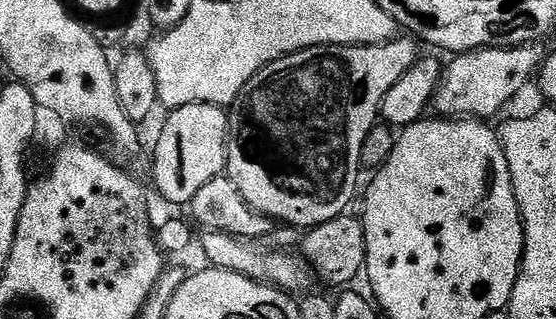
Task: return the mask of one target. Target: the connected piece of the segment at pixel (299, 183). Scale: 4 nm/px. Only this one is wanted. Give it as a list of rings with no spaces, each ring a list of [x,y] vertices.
[[[396,38],[388,40],[386,44],[322,44],[320,48],[306,48],[300,52],[289,54],[280,60],[274,60],[269,66],[265,66],[237,94],[235,103],[230,105],[227,118],[227,166],[226,175],[237,186],[237,190],[245,198],[245,202],[250,208],[257,209],[262,216],[270,216],[272,220],[280,225],[292,224],[294,228],[300,230],[310,230],[318,224],[329,222],[333,218],[344,215],[351,204],[351,199],[355,196],[355,187],[359,184],[359,168],[363,159],[363,147],[369,138],[369,134],[377,126],[380,119],[379,107],[389,94],[389,89],[420,59],[420,45],[414,39]]]

